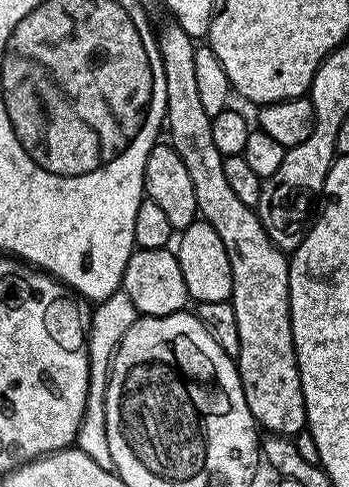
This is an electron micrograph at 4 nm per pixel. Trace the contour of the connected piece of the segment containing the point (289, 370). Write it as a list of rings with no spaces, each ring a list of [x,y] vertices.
[[[165,19],[155,30],[156,46],[162,59],[162,71],[166,75],[166,137],[178,151],[178,159],[186,163],[186,171],[190,180],[194,182],[194,199],[196,200],[197,214],[222,238],[226,243],[226,255],[230,259],[232,268],[232,295],[231,303],[234,307],[234,315],[238,319],[238,343],[240,355],[238,368],[242,391],[246,395],[246,403],[252,412],[252,418],[261,430],[278,437],[295,438],[296,434],[305,432],[308,420],[306,419],[306,407],[304,396],[300,386],[300,372],[296,362],[296,348],[292,338],[292,320],[290,319],[290,307],[288,306],[288,262],[285,250],[279,249],[266,235],[266,231],[260,222],[260,216],[256,214],[253,206],[242,203],[238,195],[234,195],[224,170],[224,158],[218,151],[218,146],[210,136],[212,117],[206,115],[198,96],[198,82],[194,76],[194,55],[198,48],[197,42],[178,22]]]

